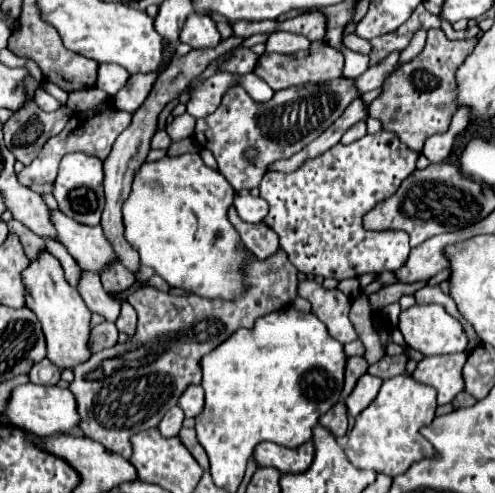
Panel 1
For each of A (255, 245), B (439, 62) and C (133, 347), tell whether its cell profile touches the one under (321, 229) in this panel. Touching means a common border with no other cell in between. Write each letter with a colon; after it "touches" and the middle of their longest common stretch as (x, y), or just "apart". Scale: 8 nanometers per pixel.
A: touches (273, 232)
B: touches (400, 140)
C: touches (288, 258)

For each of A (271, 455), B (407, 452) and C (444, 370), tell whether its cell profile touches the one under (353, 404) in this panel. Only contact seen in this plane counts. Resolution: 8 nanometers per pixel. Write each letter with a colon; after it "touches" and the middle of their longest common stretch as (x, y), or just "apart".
A: apart
B: touches (372, 400)
C: apart

